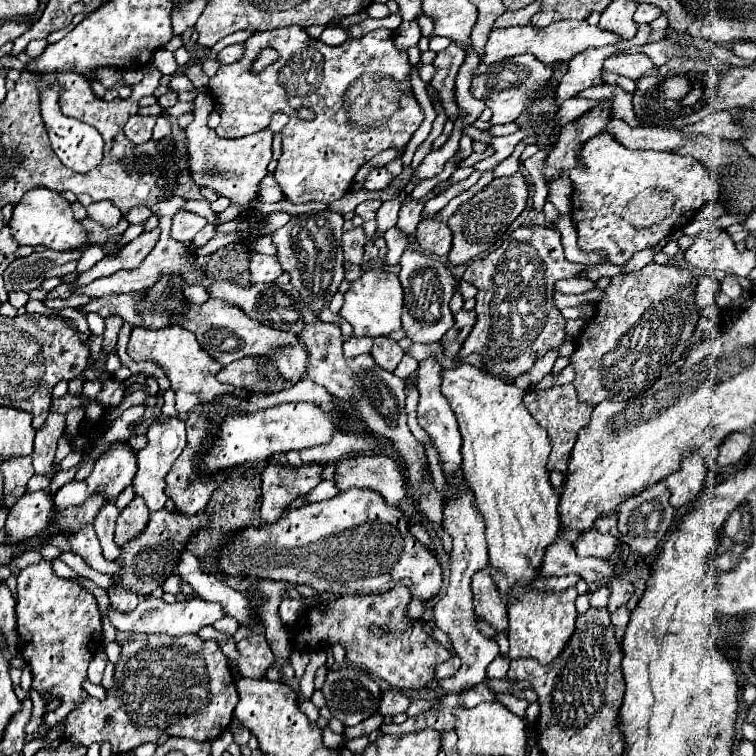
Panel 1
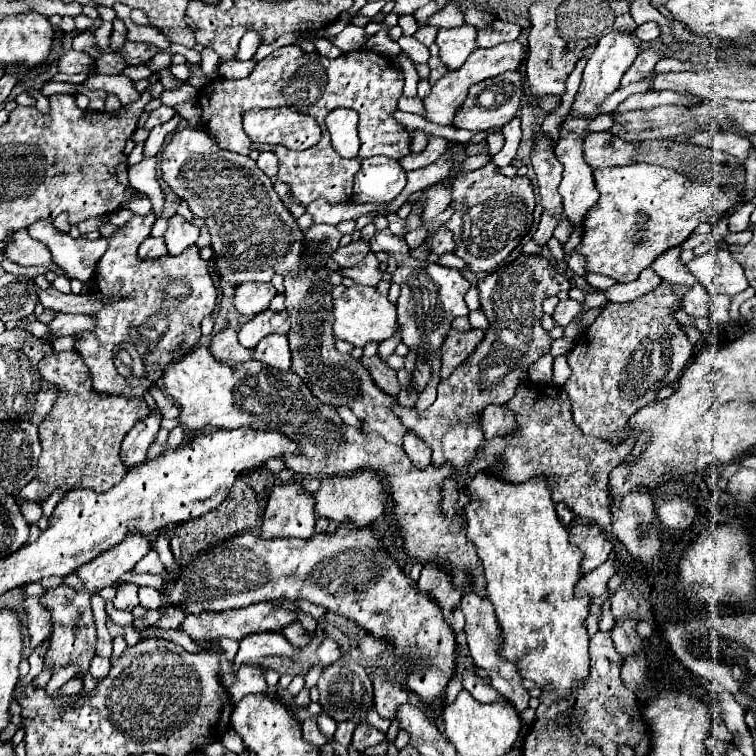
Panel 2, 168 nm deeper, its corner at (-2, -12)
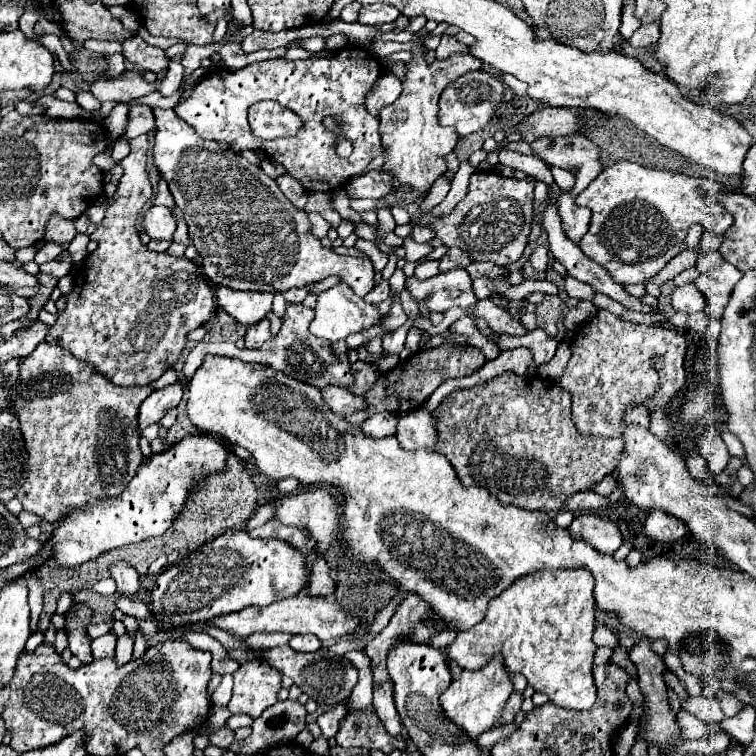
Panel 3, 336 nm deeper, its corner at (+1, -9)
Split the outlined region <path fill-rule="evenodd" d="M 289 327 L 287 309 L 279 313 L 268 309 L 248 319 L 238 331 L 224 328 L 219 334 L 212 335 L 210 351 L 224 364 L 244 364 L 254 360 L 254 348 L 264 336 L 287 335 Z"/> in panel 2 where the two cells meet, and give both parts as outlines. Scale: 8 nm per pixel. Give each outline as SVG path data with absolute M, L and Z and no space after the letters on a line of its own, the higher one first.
M268 309L248 319L248 322L242 325L242 328L238 330L238 342L244 348L254 349L264 336L275 333L287 335L289 327L287 309L279 313Z
M224 328L219 334L212 335L210 346L213 356L224 364L244 364L254 360L254 349L241 346L238 331L233 328Z

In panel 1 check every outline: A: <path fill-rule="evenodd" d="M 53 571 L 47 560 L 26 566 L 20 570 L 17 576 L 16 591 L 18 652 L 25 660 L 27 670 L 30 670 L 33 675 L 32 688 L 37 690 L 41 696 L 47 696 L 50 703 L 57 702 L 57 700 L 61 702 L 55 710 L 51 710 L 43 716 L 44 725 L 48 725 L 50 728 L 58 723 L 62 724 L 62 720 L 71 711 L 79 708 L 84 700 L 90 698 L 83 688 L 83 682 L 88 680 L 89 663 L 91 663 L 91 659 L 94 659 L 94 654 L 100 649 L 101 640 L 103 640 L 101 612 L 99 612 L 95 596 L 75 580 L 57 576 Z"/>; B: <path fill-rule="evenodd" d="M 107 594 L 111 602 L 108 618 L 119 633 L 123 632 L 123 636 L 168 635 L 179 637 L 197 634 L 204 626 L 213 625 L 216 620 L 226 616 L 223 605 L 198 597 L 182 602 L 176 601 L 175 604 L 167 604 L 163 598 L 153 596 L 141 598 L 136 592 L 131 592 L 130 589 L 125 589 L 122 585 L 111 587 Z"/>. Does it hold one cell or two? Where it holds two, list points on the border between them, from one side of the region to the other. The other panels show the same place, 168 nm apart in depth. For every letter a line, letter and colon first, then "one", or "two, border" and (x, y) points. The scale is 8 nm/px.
A: one
B: two, border (141, 598), (131, 610), (126, 612), (110, 608)

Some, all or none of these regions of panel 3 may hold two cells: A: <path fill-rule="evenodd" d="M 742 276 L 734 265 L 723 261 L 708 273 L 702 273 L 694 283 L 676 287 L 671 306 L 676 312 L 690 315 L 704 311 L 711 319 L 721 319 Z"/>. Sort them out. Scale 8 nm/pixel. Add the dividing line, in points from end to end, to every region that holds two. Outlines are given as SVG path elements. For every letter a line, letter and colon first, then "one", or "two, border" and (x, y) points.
A: two, border (694, 283), (704, 298), (705, 305), (703, 310)

